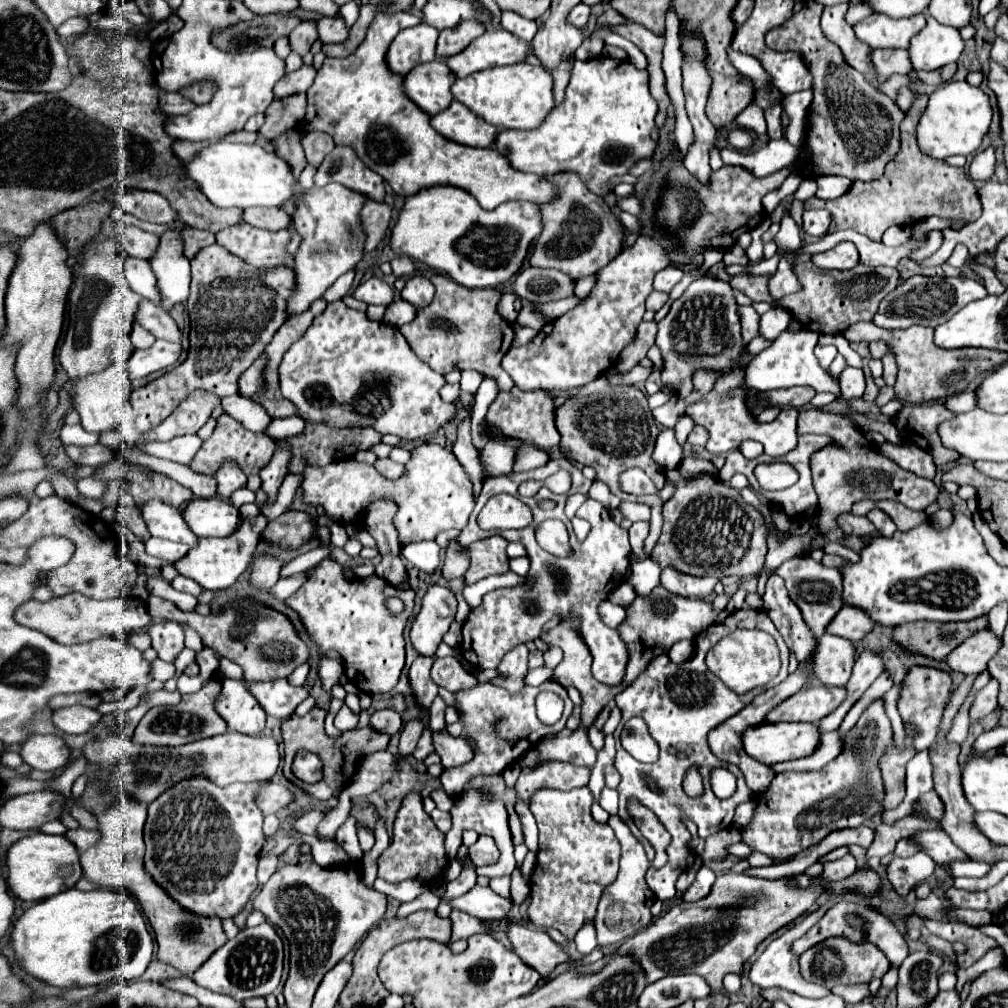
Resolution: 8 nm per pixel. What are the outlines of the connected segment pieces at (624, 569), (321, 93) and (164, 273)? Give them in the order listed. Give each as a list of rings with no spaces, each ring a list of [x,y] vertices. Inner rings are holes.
[[[566,457],[552,459],[552,461],[546,463],[546,467],[540,467],[540,469],[534,469],[534,471],[508,473],[508,475],[490,477],[490,479],[484,481],[482,493],[480,493],[480,497],[476,501],[476,507],[474,507],[474,511],[470,515],[470,521],[460,531],[460,535],[458,535],[456,541],[460,541],[460,545],[468,547],[470,543],[474,543],[478,539],[488,537],[490,531],[480,531],[480,527],[476,525],[476,515],[480,513],[480,509],[484,507],[484,503],[490,497],[494,497],[496,493],[510,493],[510,495],[518,497],[520,501],[524,501],[532,509],[534,521],[528,527],[524,527],[524,529],[496,531],[496,533],[504,535],[508,541],[520,541],[526,547],[532,565],[530,565],[528,583],[526,585],[516,587],[516,589],[496,589],[496,591],[490,591],[490,593],[484,595],[482,605],[478,605],[476,609],[470,611],[470,615],[468,615],[464,627],[462,627],[460,651],[462,651],[462,655],[466,657],[466,661],[472,667],[476,667],[476,669],[496,669],[498,663],[500,663],[500,659],[512,647],[516,647],[518,643],[528,643],[528,641],[534,641],[536,637],[540,637],[544,623],[550,621],[552,615],[560,615],[560,619],[566,619],[570,615],[578,615],[582,619],[580,635],[582,635],[584,643],[588,645],[588,649],[590,649],[590,653],[594,657],[594,663],[592,663],[594,677],[598,681],[602,681],[602,683],[608,683],[608,685],[618,685],[622,681],[624,665],[626,665],[626,659],[628,659],[628,651],[626,651],[620,635],[614,629],[608,629],[600,621],[600,617],[598,617],[598,603],[604,601],[608,597],[608,593],[616,585],[620,585],[620,581],[624,581],[624,577],[628,573],[628,555],[630,555],[628,531],[624,531],[618,523],[612,521],[610,509],[606,509],[602,503],[598,503],[598,501],[594,501],[590,497],[576,511],[578,517],[586,519],[592,525],[592,529],[590,529],[590,533],[588,533],[588,537],[586,537],[584,543],[578,543],[576,541],[572,523],[564,515],[564,507],[566,507],[568,497],[574,495],[574,493],[588,495],[590,485],[592,485],[592,481],[582,475],[582,469],[578,469]],[[550,465],[554,465],[558,469],[568,469],[572,473],[572,489],[568,493],[564,493],[564,495],[556,495],[548,487],[542,487],[534,497],[522,497],[518,493],[518,485],[522,481],[528,481],[528,479],[544,479],[544,473],[546,473],[546,469]],[[538,499],[554,499],[558,503],[558,507],[552,509],[552,511],[540,511],[538,505],[536,505]],[[544,519],[560,519],[560,521],[566,523],[566,527],[570,531],[570,545],[572,545],[572,555],[570,557],[562,557],[562,559],[560,557],[554,557],[554,555],[550,555],[548,551],[544,551],[538,545],[534,533],[536,533],[536,525],[542,523]]]
[[[380,13],[374,17],[366,39],[350,57],[326,57],[314,85],[308,89],[308,107],[300,123],[300,137],[312,131],[324,131],[336,145],[352,147],[364,159],[364,165],[376,171],[402,197],[414,195],[426,185],[454,185],[472,193],[480,207],[488,211],[512,199],[534,203],[554,199],[556,187],[542,179],[542,175],[514,171],[496,149],[464,147],[444,139],[430,127],[430,117],[404,97],[400,87],[402,77],[388,71],[384,55],[398,31],[418,23],[420,17],[410,13]]]
[[[168,231],[160,237],[160,247],[150,265],[158,277],[162,291],[162,309],[168,311],[174,303],[188,299],[190,261],[182,255],[180,231]]]

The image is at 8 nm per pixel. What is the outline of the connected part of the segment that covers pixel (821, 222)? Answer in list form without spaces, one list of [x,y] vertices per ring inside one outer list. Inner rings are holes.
[[[808,209],[808,211],[804,211],[802,231],[806,235],[822,237],[822,235],[826,235],[828,225],[830,225],[830,213],[826,209]]]

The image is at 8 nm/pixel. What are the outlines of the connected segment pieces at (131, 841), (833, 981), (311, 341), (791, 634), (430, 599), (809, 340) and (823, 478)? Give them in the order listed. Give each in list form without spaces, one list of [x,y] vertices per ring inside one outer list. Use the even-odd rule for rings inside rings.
[[[122,793],[120,805],[104,811],[98,815],[98,831],[100,841],[80,855],[84,877],[96,883],[102,889],[122,889],[134,895],[142,907],[142,913],[148,917],[156,941],[158,953],[156,959],[176,967],[182,975],[192,975],[218,947],[226,943],[226,933],[218,917],[196,917],[196,913],[188,913],[188,909],[180,909],[156,881],[144,873],[144,821],[146,821],[146,807],[134,803]],[[116,861],[132,861],[132,869],[116,869]]]
[[[830,937],[822,943],[816,943],[800,955],[800,973],[806,981],[822,985],[840,985],[840,983],[868,983],[872,977],[882,977],[888,971],[890,963],[886,955],[876,949],[870,941],[852,943],[846,937]]]
[[[334,301],[334,303],[328,303],[328,307],[324,309],[324,313],[320,313],[318,317],[314,317],[314,323],[308,327],[308,331],[286,351],[280,367],[278,367],[278,373],[280,373],[280,391],[282,395],[292,401],[298,409],[298,417],[308,421],[308,423],[326,423],[326,425],[332,425],[332,427],[372,427],[376,429],[378,433],[392,433],[392,435],[398,435],[400,439],[404,441],[416,441],[416,439],[426,439],[428,435],[434,435],[444,423],[452,421],[454,415],[456,415],[456,405],[454,403],[444,403],[438,395],[440,387],[444,385],[444,377],[434,373],[424,361],[420,361],[414,351],[410,349],[410,345],[406,343],[404,335],[392,327],[392,325],[386,325],[386,323],[378,323],[378,321],[370,321],[366,317],[366,313],[362,311],[354,311],[354,309],[348,309],[342,301]]]
[[[774,573],[766,581],[764,611],[768,613],[768,617],[772,619],[776,629],[782,633],[786,645],[796,655],[808,655],[814,649],[816,637],[810,633],[810,629],[802,621],[800,609],[788,597],[782,577],[778,577]]]
[[[432,585],[428,593],[422,597],[420,613],[416,615],[410,629],[410,641],[418,655],[434,655],[444,633],[454,621],[454,615],[456,615],[454,593],[446,587]]]
[[[788,329],[784,333],[780,333],[780,337],[774,341],[772,347],[768,347],[766,351],[762,351],[760,355],[756,355],[748,369],[746,369],[746,385],[750,389],[756,391],[772,391],[772,389],[790,389],[790,387],[812,387],[816,393],[828,391],[832,393],[836,399],[840,397],[840,385],[836,379],[832,379],[830,375],[826,375],[822,371],[822,367],[818,365],[816,357],[814,357],[814,347],[818,343],[818,333],[812,333],[808,329],[802,329],[800,333],[788,333]]]
[[[802,409],[798,417],[798,431],[824,433],[834,439],[832,445],[826,445],[818,453],[814,453],[810,461],[814,489],[818,493],[818,509],[820,509],[818,529],[820,531],[830,531],[838,527],[836,517],[840,513],[848,513],[852,503],[862,499],[872,499],[872,501],[894,499],[904,503],[908,509],[924,511],[938,497],[938,487],[934,485],[934,481],[916,477],[914,473],[908,473],[906,469],[898,467],[892,459],[884,457],[882,453],[876,453],[876,447],[870,445],[864,433],[840,413],[832,413],[824,409],[808,409],[808,411]]]

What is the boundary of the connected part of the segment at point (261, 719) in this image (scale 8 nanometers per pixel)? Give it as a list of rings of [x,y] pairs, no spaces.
[[[222,681],[222,691],[216,697],[216,711],[228,723],[230,731],[256,737],[266,727],[266,713],[256,697],[252,697],[244,681]]]

